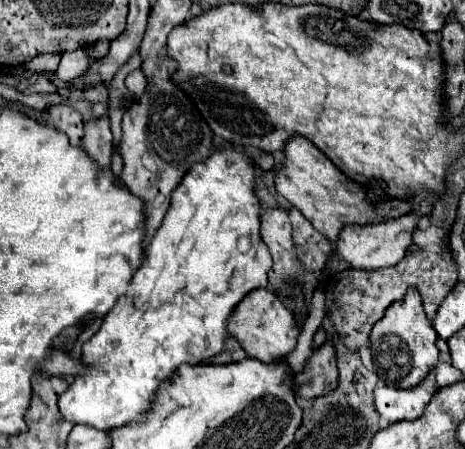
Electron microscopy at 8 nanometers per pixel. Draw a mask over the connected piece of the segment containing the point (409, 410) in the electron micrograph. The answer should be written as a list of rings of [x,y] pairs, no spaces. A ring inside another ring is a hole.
[[[434,373],[426,379],[426,385],[418,385],[418,389],[410,389],[410,393],[402,393],[400,389],[376,387],[374,391],[374,409],[380,415],[382,425],[392,425],[398,421],[418,419],[436,393]]]

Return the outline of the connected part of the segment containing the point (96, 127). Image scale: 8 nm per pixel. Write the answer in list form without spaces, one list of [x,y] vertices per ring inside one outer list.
[[[102,115],[92,121],[84,121],[84,143],[82,147],[100,163],[110,165],[112,147],[112,131],[110,131],[110,115]]]

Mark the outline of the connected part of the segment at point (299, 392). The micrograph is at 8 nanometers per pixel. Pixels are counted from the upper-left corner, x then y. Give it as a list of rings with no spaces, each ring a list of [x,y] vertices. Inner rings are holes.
[[[324,343],[308,359],[302,373],[294,377],[294,393],[298,399],[314,399],[330,393],[338,381],[338,369],[332,343]]]

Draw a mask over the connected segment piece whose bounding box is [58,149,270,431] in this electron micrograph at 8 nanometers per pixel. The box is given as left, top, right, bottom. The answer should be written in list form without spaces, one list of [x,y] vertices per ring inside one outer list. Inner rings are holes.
[[[226,149],[226,151],[216,151],[204,163],[194,165],[194,169],[190,169],[190,173],[186,173],[186,177],[182,179],[182,185],[178,185],[178,189],[174,189],[174,197],[170,201],[170,209],[168,209],[160,229],[152,237],[152,241],[150,241],[150,245],[146,249],[146,259],[138,267],[138,271],[134,273],[126,297],[120,299],[118,305],[106,315],[106,319],[104,319],[102,327],[98,329],[98,333],[92,335],[92,339],[88,343],[84,343],[82,355],[84,355],[84,361],[90,365],[90,371],[78,375],[74,379],[74,383],[68,387],[68,391],[64,391],[60,395],[58,407],[60,407],[62,417],[66,421],[74,423],[74,425],[82,423],[82,425],[90,425],[90,427],[100,429],[100,431],[110,431],[110,429],[116,429],[116,427],[124,427],[128,423],[142,423],[142,421],[146,421],[146,413],[152,409],[152,405],[156,401],[158,387],[168,377],[172,377],[174,371],[182,363],[202,363],[202,361],[212,359],[218,353],[222,353],[224,347],[226,347],[226,339],[230,337],[230,333],[228,333],[228,319],[230,319],[234,307],[250,291],[268,285],[266,273],[270,271],[270,253],[266,251],[266,245],[262,245],[262,239],[258,237],[258,233],[260,233],[260,201],[254,195],[254,171],[252,171],[250,161],[244,155],[240,155],[240,153],[232,151],[232,149]]]

